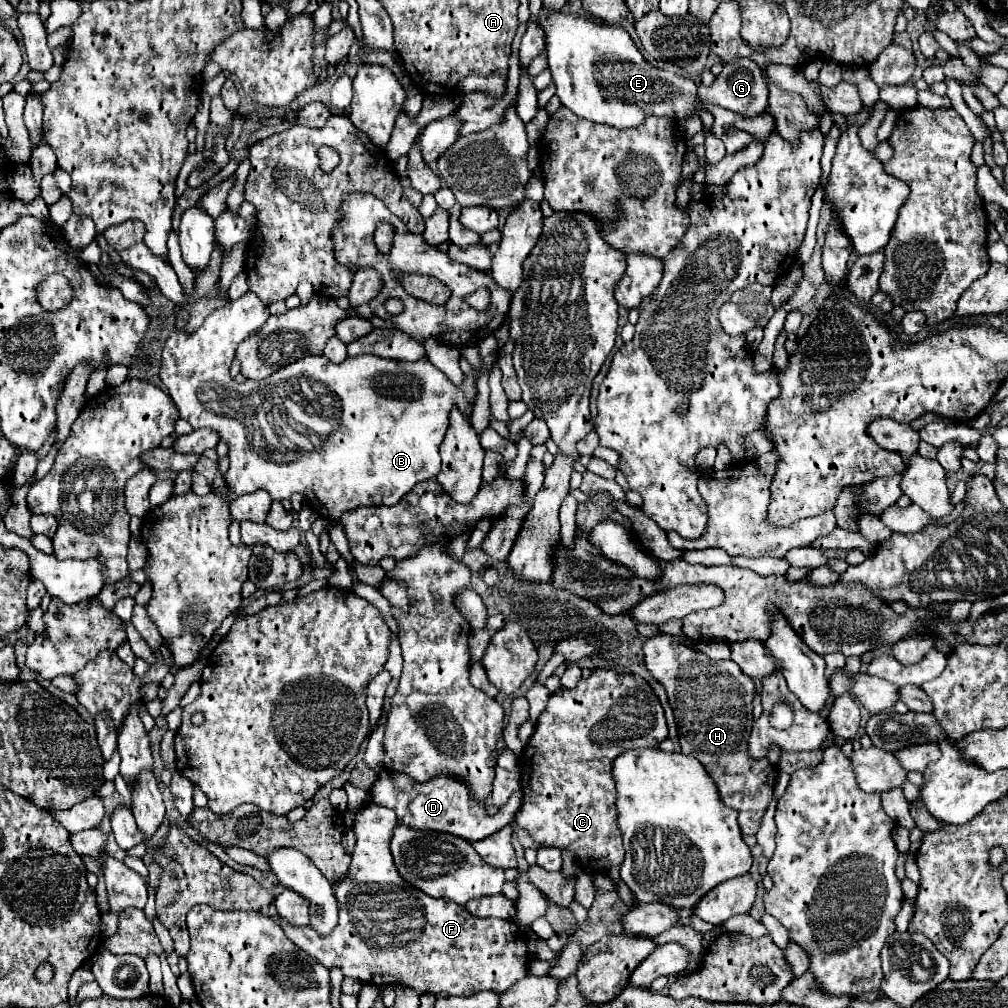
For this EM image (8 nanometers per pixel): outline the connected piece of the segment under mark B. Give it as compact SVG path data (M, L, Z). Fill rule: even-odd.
M138 243L120 253L122 261L136 269L148 273L156 287L176 305L176 329L166 339L162 351L162 367L160 377L166 385L172 401L176 403L180 417L186 419L194 429L212 427L220 433L220 439L230 445L228 457L230 467L222 475L224 483L230 491L228 499L238 499L252 491L268 491L272 499L290 499L294 493L300 493L308 499L308 505L314 511L320 511L322 517L340 519L344 511L358 509L362 505L394 505L398 503L416 483L436 477L440 473L440 453L438 447L444 441L448 429L450 409L456 405L464 415L472 415L476 403L476 379L482 373L488 373L492 363L498 357L496 337L490 335L484 339L480 349L480 365L472 367L470 373L464 375L460 387L456 387L440 369L436 369L428 359L418 363L400 363L382 359L376 355L358 355L348 357L344 363L336 365L326 361L324 355L306 355L298 363L292 363L262 381L244 381L236 383L228 369L234 359L234 349L253 331L259 329L270 317L266 305L260 303L256 295L250 291L238 301L226 303L222 309L212 311L202 327L196 333L186 333L184 323L184 295L178 283L178 277L170 265L162 261L162 257L150 255L150 249L144 243ZM296 421L304 421L310 425L308 435L296 433ZM280 443L286 445L286 455L278 453L278 459L272 461L270 453L266 457L266 445Z

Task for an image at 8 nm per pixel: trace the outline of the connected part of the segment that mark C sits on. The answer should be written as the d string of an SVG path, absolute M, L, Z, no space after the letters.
M594 669L592 675L588 679L580 679L574 689L558 689L548 699L546 711L542 711L542 715L538 717L536 731L534 731L532 739L528 741L528 745L524 747L524 753L520 757L520 775L522 775L522 793L524 793L524 799L522 799L520 811L516 813L516 823L522 829L526 829L536 843L546 845L546 847L558 847L558 849L572 851L576 855L576 859L578 859L578 865L586 873L600 873L602 869L608 871L610 867L620 865L622 859L624 859L624 849L622 849L622 833L618 831L618 825L616 825L618 813L616 813L616 787L614 787L614 779L612 779L612 761L618 755L622 755L624 751L630 751L630 749L658 747L666 737L668 737L668 727L666 727L666 719L664 719L664 709L662 709L662 705L660 705L660 701L656 697L656 693L652 691L652 687L642 677L620 675L614 669Z

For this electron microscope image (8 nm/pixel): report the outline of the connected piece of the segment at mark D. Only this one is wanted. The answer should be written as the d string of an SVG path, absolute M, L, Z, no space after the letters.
M384 769L378 773L378 779L374 781L370 797L378 805L394 809L398 815L398 823L406 827L450 833L470 843L500 831L514 817L512 809L510 809L510 815L494 815L494 817L488 815L484 803L474 803L474 799L470 799L470 787L466 787L462 779L454 779L452 775L440 775L438 779L426 781L426 783L414 783L412 779L408 779L408 775Z

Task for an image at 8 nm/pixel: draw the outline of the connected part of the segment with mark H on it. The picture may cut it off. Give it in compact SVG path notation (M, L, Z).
M656 635L644 641L644 663L648 671L664 685L670 705L676 715L676 725L678 725L678 737L682 745L684 755L696 757L714 783L718 785L720 799L728 807L740 809L738 821L740 829L744 835L756 835L760 829L760 819L772 799L774 793L774 783L778 777L778 769L768 761L768 759L750 759L748 755L748 737L752 731L752 699L754 699L754 681L746 677L734 661L714 661L708 659L702 651L692 649L690 645L684 645L676 641L672 635Z

